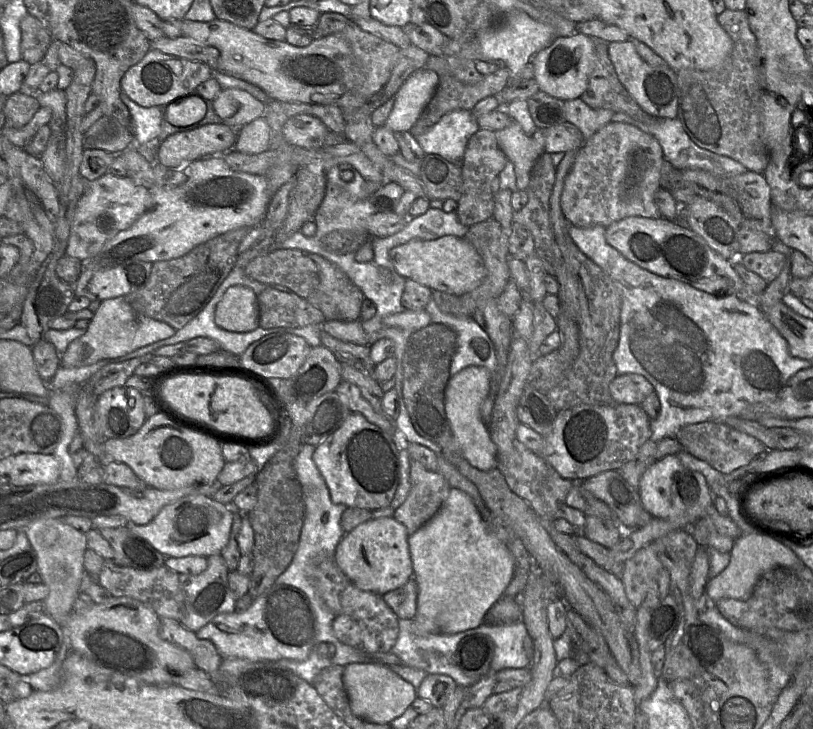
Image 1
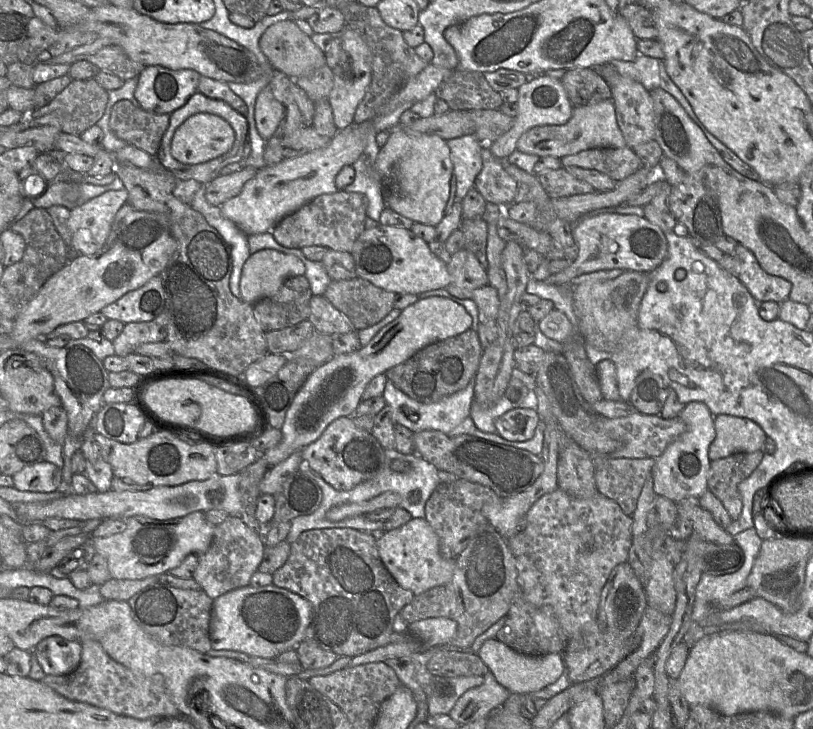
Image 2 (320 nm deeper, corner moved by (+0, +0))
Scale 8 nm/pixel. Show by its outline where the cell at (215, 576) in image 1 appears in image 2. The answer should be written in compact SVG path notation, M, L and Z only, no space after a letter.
M228 516L215 526L209 548L198 555L198 565L192 578L212 599L232 590L249 585L251 576L258 571L263 559L265 542L263 534L248 527L240 517Z

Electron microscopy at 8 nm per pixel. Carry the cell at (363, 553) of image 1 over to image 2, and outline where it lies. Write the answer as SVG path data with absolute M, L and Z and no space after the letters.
M412 518L396 529L383 532L376 541L379 556L385 567L399 585L411 590L414 595L448 583L456 571L456 558L444 558L441 555L439 537L425 518Z

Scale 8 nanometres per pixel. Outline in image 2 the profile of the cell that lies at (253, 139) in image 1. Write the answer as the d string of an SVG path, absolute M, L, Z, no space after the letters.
M244 166L237 172L216 177L205 186L206 200L213 206L221 206L238 195L245 184L256 175L257 171L258 169L254 167Z

